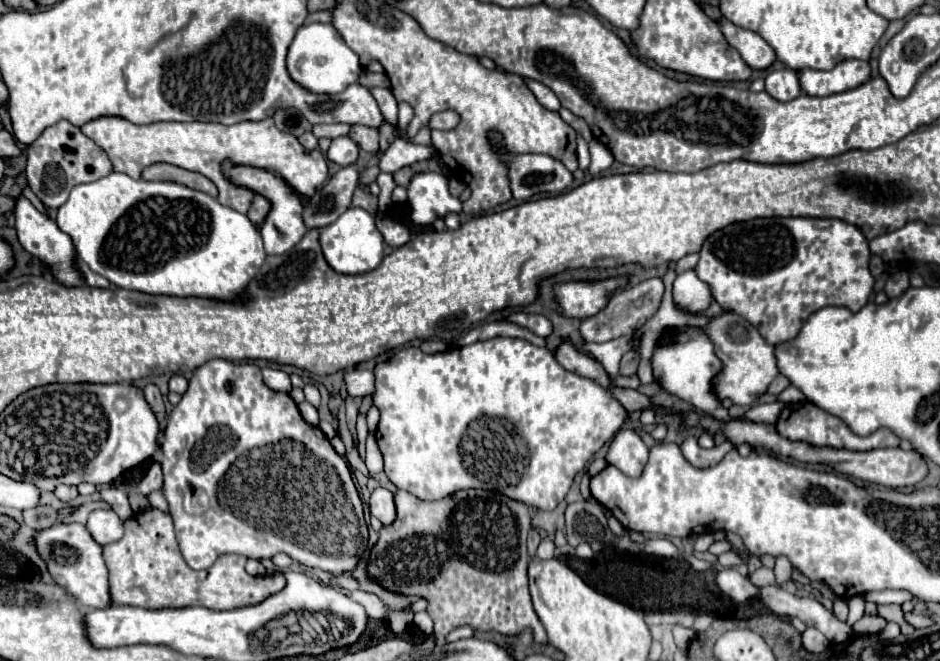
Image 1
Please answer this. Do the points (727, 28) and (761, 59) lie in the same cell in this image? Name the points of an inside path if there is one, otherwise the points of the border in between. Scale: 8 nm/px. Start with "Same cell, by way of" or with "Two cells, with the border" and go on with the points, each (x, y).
Same cell, by way of (757, 63)

